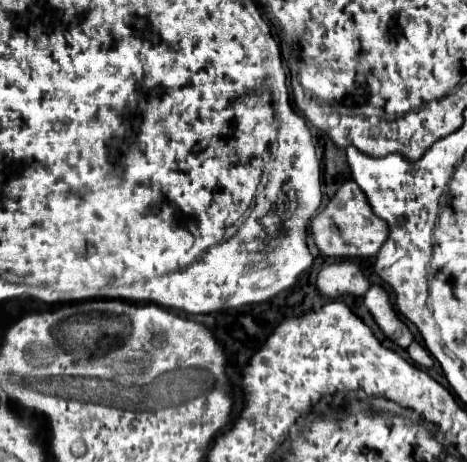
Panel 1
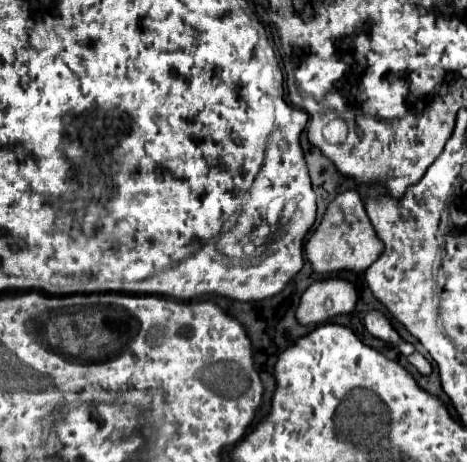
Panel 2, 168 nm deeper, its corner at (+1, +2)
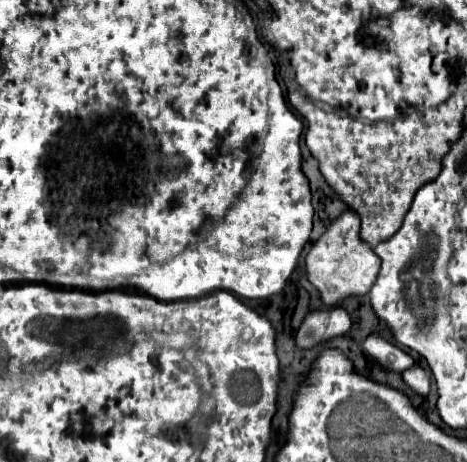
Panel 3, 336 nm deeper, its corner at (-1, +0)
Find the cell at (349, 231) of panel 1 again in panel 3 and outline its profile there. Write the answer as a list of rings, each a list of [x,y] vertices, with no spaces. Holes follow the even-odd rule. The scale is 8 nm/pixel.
[[[347,209],[327,227],[327,231],[313,243],[311,251],[305,257],[307,277],[319,289],[321,299],[327,307],[339,305],[349,295],[369,293],[369,289],[381,269],[381,259],[375,255],[375,251],[371,249],[369,243],[361,241],[359,231],[361,231],[359,215],[351,209]]]

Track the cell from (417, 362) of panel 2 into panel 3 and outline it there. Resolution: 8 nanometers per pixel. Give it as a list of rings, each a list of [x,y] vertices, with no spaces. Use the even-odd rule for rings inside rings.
[[[413,365],[411,369],[407,369],[407,373],[403,373],[403,379],[421,397],[429,393],[429,375],[421,365]]]

